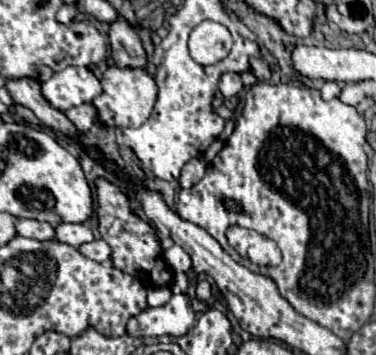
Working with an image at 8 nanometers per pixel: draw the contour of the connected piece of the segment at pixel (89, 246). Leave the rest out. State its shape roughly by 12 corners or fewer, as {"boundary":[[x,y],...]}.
{"boundary":[[92,240],[78,248],[96,262],[110,260],[110,246],[104,240]]}

